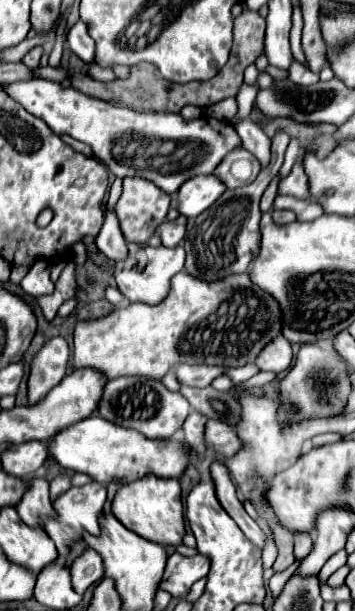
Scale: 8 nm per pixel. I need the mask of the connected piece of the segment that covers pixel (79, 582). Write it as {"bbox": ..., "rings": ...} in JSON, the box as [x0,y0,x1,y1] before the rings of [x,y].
{"bbox":[70,547,104,593],"rings":[[[86,547],[84,555],[74,559],[70,573],[72,573],[72,587],[78,593],[84,593],[90,585],[94,585],[104,577],[104,565],[100,553],[94,551],[92,547]]]}

